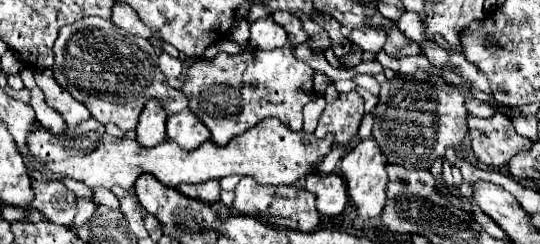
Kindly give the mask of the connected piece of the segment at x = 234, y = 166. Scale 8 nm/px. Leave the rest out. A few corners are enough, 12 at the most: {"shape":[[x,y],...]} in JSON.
{"shape":[[90,117],[28,135],[28,171],[88,187],[250,175],[292,185],[332,135],[268,117],[226,147],[140,149]]}

